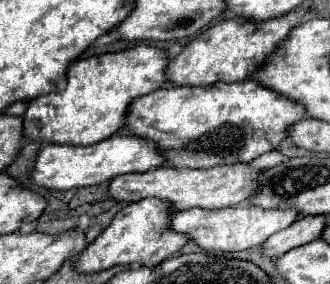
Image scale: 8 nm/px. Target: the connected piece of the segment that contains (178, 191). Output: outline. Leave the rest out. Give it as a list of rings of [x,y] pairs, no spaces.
[[[250,164],[218,166],[210,170],[174,170],[174,168],[154,168],[142,174],[122,174],[114,178],[108,186],[108,198],[116,202],[140,202],[148,196],[164,200],[170,212],[182,212],[190,208],[220,210],[246,202],[252,192],[256,192],[258,172]]]

